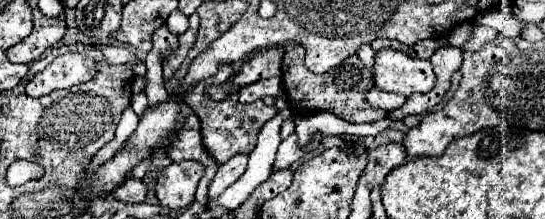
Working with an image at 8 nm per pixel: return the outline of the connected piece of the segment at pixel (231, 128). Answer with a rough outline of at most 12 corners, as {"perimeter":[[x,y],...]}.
{"perimeter":[[228,64],[184,95],[202,121],[204,145],[224,163],[250,153],[278,111],[238,92],[212,101],[208,89],[232,79]]}

